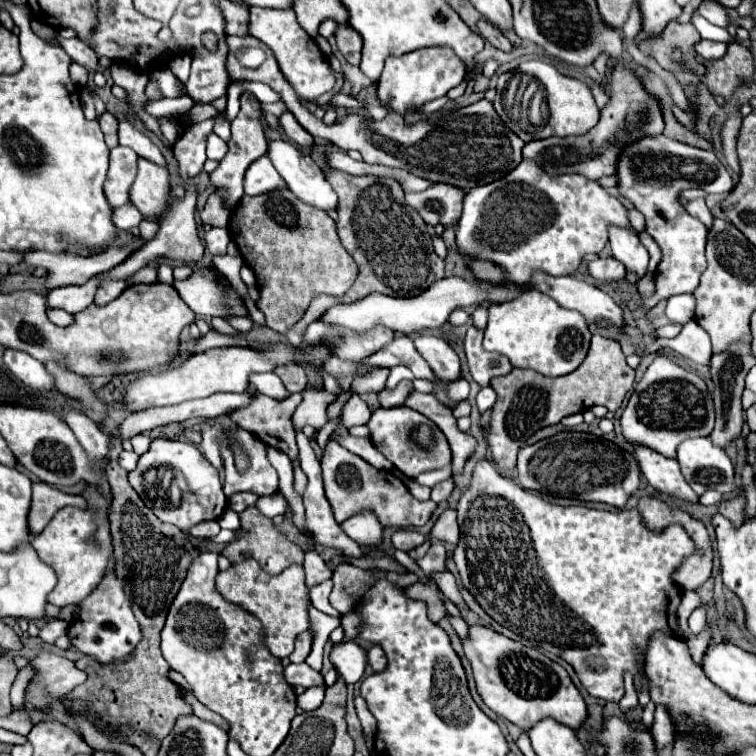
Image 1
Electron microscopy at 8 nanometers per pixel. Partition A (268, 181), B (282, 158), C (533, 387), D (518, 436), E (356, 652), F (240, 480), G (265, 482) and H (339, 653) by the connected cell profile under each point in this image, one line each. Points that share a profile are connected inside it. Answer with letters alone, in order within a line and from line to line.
A
B
C D
E H
F G

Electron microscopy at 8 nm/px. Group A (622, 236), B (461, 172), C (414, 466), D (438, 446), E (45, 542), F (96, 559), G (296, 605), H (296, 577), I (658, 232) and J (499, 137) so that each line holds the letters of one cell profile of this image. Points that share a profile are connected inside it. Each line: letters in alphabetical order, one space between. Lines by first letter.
A
B J
C D
E F
G H
I

